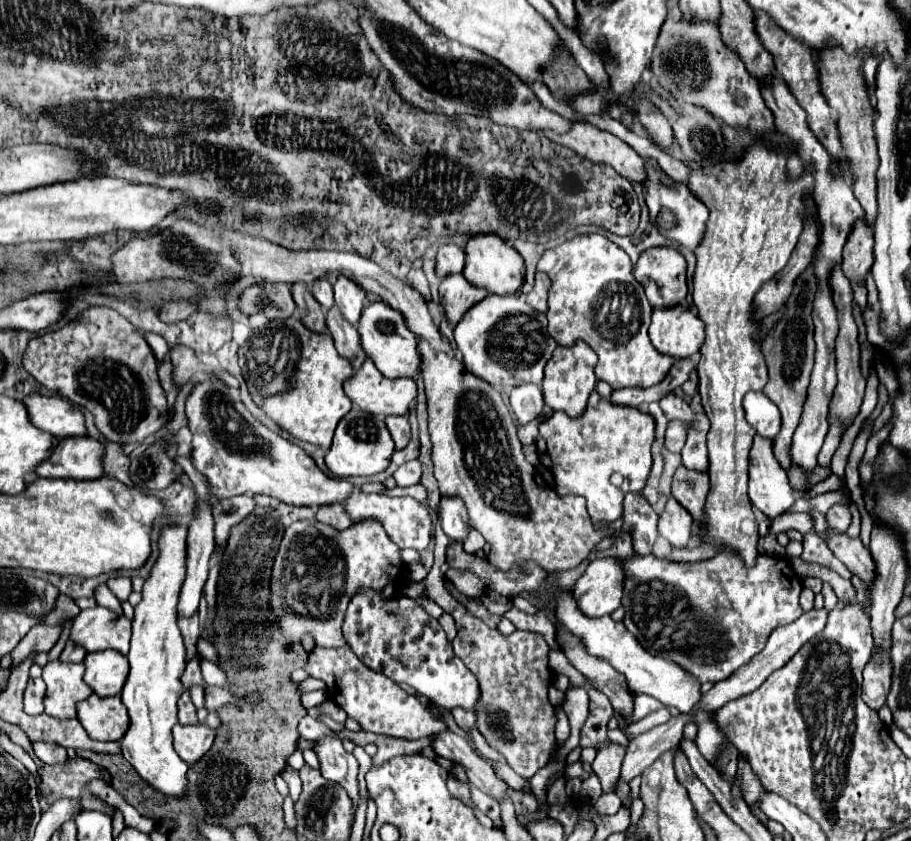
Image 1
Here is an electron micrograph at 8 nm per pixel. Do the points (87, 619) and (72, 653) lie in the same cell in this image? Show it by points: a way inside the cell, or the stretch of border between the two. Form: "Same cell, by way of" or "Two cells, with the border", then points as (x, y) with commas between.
Two cells, with the border (68, 641), (72, 642), (72, 644), (76, 644), (76, 646), (81, 646), (82, 648), (84, 648), (84, 650), (86, 650), (87, 653)

